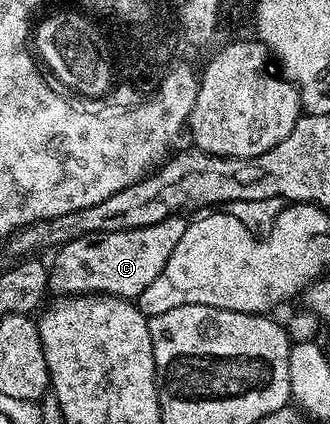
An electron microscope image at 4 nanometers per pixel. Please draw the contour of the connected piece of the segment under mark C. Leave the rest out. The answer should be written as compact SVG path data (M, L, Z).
M183 217L167 218L158 224L150 224L150 228L134 228L110 232L109 234L87 234L78 240L70 240L65 246L55 251L56 259L50 262L48 290L56 296L69 294L112 294L115 298L139 299L140 293L154 280L158 280L158 272L166 268L166 260L174 253L178 240L182 240L182 232L186 232L188 222Z

